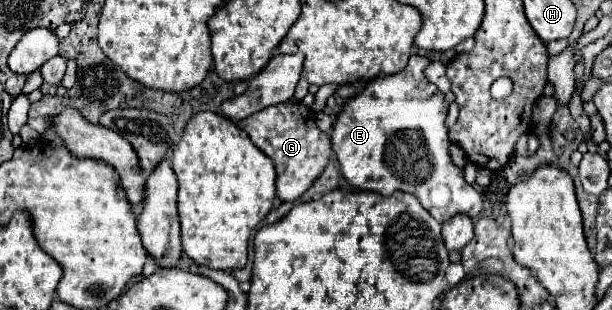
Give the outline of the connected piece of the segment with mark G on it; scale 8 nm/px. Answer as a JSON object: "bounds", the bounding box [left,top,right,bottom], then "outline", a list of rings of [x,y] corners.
{"bounds":[238,97,332,201],"outline":[[[294,97],[286,103],[266,107],[238,121],[238,127],[244,129],[252,143],[274,161],[274,167],[278,171],[276,189],[280,201],[294,201],[302,197],[304,191],[320,177],[332,155],[330,135],[318,129],[314,113]]]}

